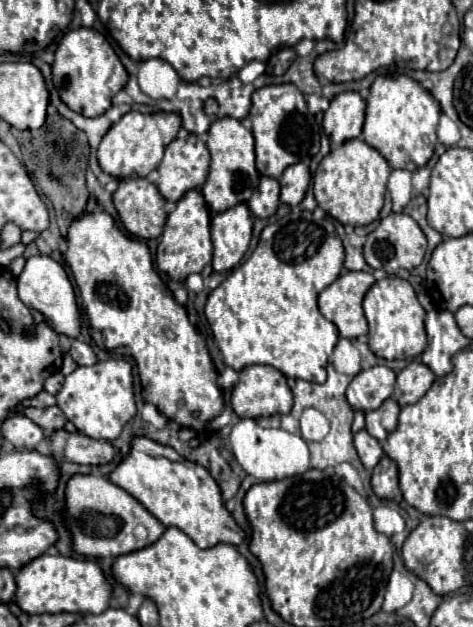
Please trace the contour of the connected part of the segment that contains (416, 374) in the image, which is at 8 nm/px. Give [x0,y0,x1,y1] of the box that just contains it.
[393,361,435,405]

